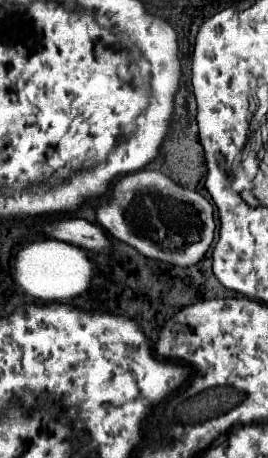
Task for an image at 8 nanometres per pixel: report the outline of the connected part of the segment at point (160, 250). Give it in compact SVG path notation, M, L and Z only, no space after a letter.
M140 170L124 176L108 200L98 204L98 222L116 238L152 260L174 266L194 266L208 252L214 240L214 210L210 202L194 190L174 184L156 170Z

